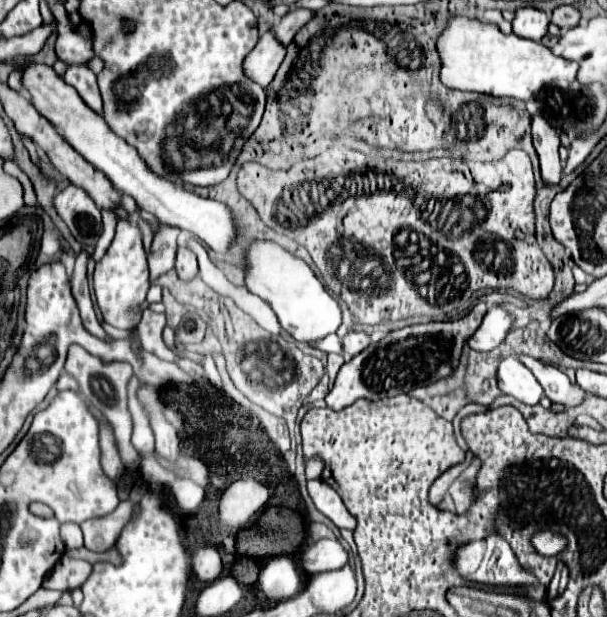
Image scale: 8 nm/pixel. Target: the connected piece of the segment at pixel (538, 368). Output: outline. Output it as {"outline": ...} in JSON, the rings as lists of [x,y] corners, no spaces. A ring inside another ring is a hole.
{"outline":[[[520,354],[516,358],[522,360],[522,364],[526,364],[528,370],[532,370],[536,380],[542,384],[544,394],[552,402],[560,402],[564,406],[576,406],[584,400],[586,392],[582,392],[578,386],[572,386],[568,376],[562,370],[558,370],[556,366],[544,364],[544,362],[540,362],[536,358],[530,358],[526,354]]]}

